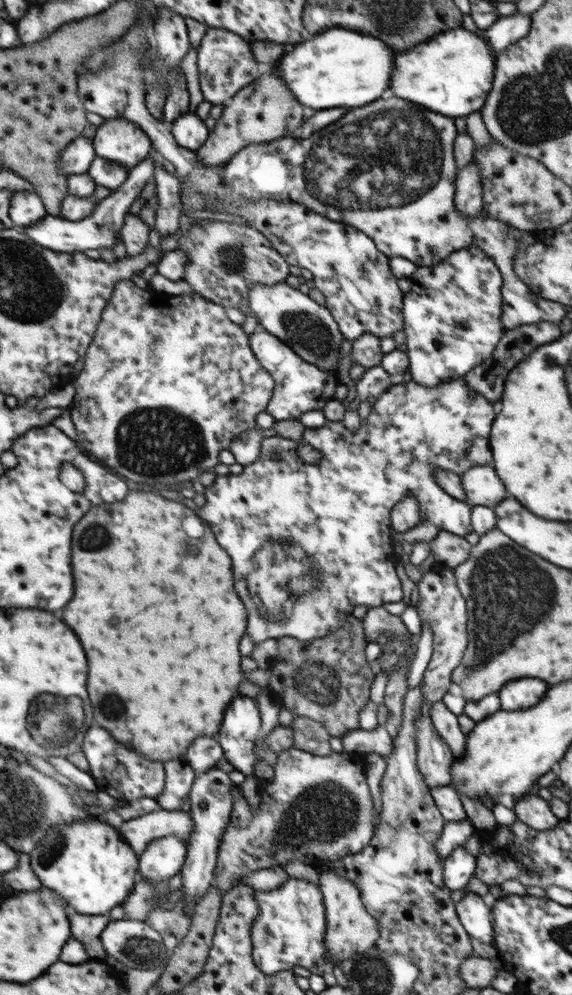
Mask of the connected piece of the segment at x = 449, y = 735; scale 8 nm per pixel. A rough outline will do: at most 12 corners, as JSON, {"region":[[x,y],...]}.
{"region":[[444,703],[430,707],[432,726],[455,760],[466,751],[458,716]]}

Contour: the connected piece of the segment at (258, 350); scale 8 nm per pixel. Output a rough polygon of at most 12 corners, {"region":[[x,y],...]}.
{"region":[[259,328],[254,354],[275,382],[266,412],[299,420],[336,399],[337,376]]}

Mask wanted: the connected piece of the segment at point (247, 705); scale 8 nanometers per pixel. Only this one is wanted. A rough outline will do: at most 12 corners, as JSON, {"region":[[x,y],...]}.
{"region":[[234,698],[219,734],[224,763],[246,777],[258,760],[255,699]]}

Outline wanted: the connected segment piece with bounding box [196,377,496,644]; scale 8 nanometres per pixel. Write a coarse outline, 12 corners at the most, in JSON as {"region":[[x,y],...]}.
{"region":[[466,378],[396,379],[356,432],[280,435],[196,514],[250,638],[312,641],[403,598],[396,503],[492,462]]}

